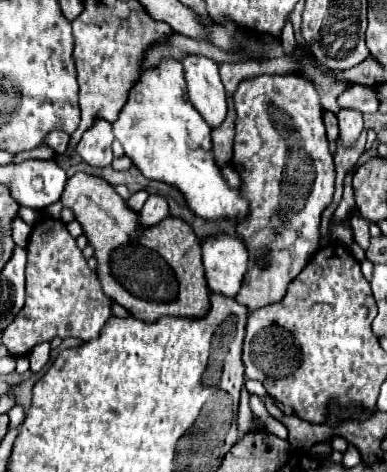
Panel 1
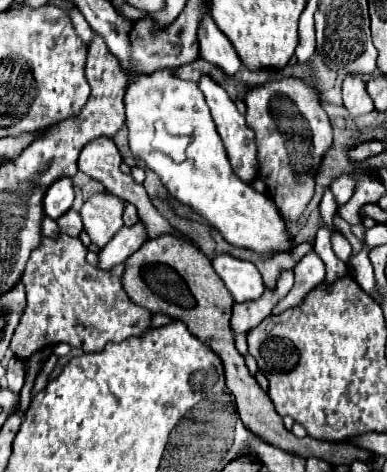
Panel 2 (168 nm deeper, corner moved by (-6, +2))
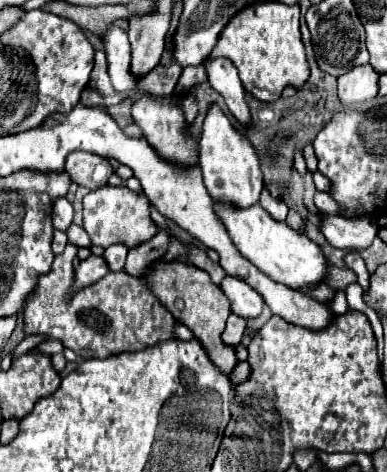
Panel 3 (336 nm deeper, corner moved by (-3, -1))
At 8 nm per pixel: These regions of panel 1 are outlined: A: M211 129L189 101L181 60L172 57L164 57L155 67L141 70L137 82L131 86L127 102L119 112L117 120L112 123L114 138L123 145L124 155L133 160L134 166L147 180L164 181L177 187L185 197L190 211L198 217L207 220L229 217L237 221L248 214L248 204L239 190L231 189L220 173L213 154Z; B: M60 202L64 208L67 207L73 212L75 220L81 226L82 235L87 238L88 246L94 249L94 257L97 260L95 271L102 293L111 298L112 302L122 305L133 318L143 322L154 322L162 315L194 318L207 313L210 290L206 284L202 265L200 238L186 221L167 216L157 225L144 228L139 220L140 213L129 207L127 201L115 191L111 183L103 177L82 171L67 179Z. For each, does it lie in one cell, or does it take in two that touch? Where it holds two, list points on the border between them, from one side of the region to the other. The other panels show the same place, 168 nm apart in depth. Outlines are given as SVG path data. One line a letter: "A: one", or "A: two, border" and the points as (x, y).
A: one
B: one

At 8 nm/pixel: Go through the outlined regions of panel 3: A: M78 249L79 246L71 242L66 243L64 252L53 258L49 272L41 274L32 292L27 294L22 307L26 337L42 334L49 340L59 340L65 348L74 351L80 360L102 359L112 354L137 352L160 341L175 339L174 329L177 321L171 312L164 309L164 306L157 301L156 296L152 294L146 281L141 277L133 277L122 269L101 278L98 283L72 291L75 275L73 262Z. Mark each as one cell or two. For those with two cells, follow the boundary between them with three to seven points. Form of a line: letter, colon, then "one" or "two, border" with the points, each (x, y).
A: one

